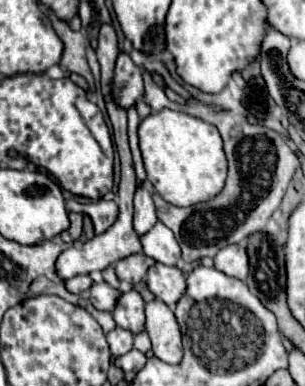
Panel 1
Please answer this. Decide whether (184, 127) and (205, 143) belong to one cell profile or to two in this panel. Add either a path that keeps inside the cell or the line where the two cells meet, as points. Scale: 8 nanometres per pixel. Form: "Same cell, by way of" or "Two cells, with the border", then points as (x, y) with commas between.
Same cell, by way of (197, 143)

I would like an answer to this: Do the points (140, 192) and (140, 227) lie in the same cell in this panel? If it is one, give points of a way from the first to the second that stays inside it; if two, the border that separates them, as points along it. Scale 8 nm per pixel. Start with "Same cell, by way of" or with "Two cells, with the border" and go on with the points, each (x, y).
Same cell, by way of (145, 198)

